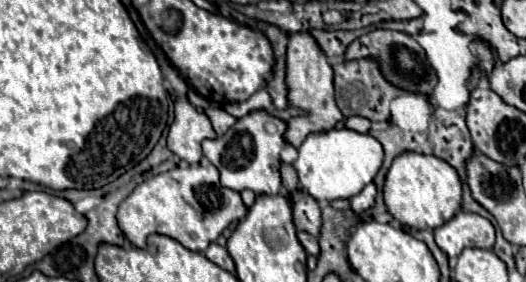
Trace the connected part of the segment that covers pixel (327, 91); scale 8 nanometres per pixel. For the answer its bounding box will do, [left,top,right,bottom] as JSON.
[287,31,343,147]

